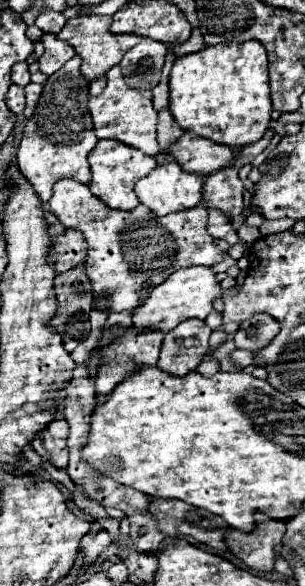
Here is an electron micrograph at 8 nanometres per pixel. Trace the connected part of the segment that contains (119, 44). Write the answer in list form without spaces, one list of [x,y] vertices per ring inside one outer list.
[[[79,16],[79,18],[67,20],[65,28],[57,34],[61,40],[69,42],[75,48],[75,52],[81,56],[83,60],[81,74],[89,82],[105,76],[109,68],[121,62],[127,50],[131,50],[135,44],[141,42],[141,38],[133,34],[109,34],[109,26],[111,26],[111,16]]]

